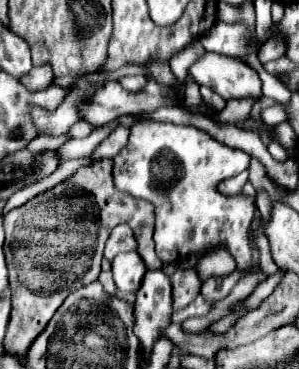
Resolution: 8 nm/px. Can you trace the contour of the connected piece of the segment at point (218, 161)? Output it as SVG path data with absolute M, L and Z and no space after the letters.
M137 121L131 127L127 147L121 149L113 161L117 191L155 205L153 241L157 257L163 263L183 263L195 251L227 243L229 253L237 263L237 271L245 273L253 269L247 231L253 219L255 201L245 195L225 197L217 191L219 181L235 177L249 167L251 157L247 153L229 149L195 127Z

